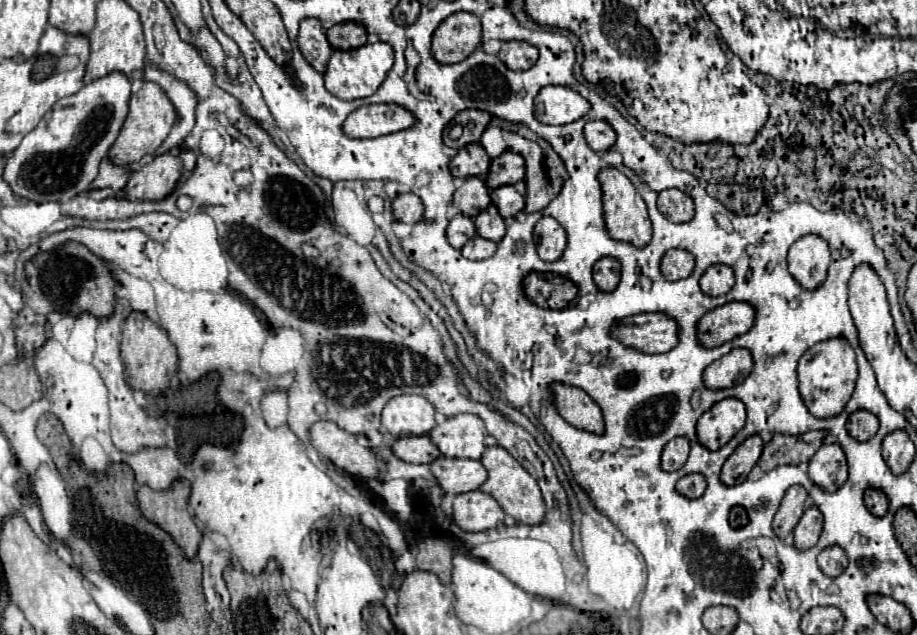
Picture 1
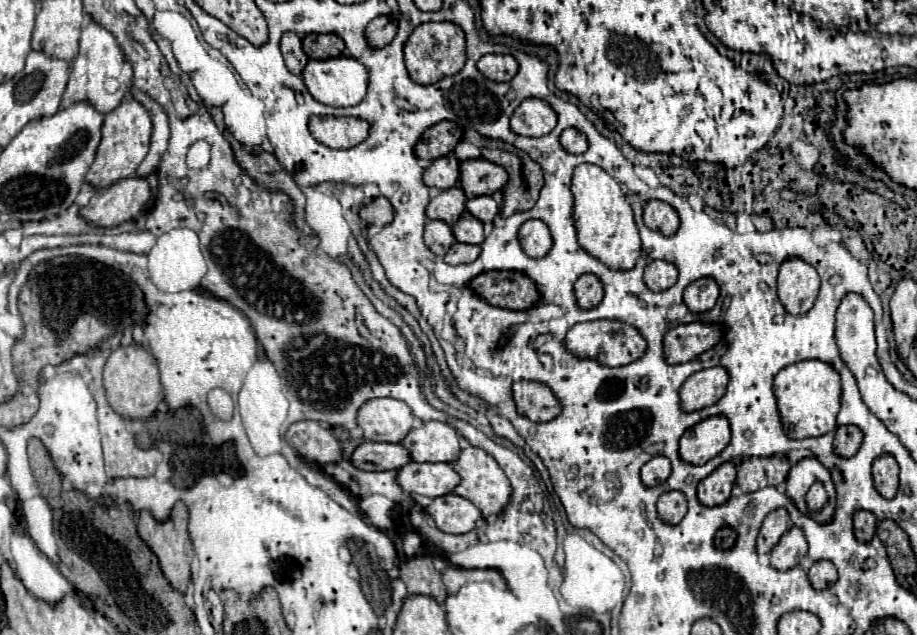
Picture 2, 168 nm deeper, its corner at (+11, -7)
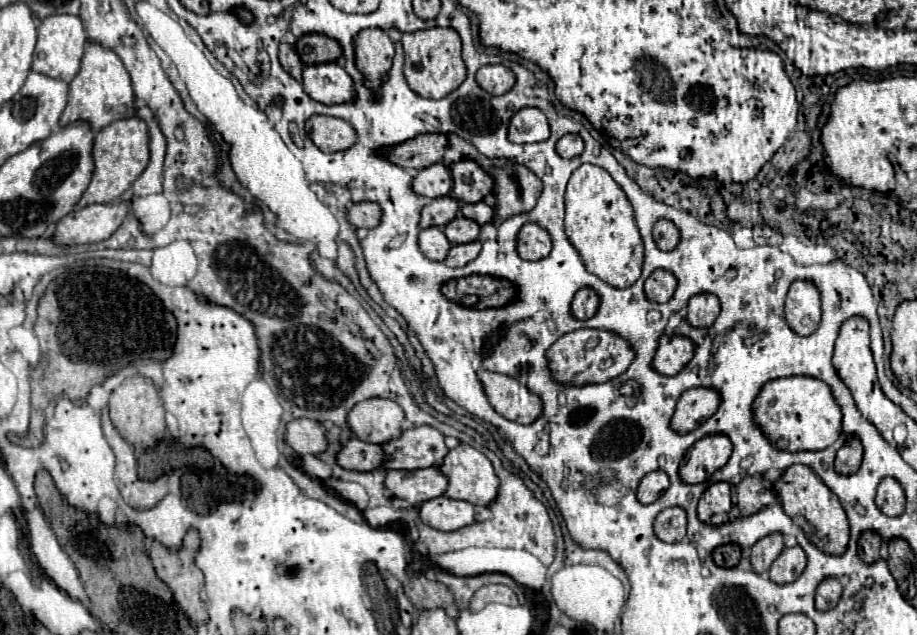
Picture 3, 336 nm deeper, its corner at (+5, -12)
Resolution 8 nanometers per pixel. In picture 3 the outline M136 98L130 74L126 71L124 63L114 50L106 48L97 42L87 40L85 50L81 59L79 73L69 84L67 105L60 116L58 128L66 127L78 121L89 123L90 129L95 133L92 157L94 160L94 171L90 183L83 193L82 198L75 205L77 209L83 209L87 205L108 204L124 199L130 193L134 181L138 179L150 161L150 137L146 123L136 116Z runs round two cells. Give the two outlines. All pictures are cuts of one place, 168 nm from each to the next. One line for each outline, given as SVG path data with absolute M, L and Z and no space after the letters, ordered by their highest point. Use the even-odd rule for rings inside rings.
M87 40L79 73L69 84L67 105L60 116L58 128L78 121L89 123L92 132L98 133L113 121L136 116L136 98L130 74L114 50Z
M138 116L113 121L104 129L95 133L92 157L94 171L90 183L82 198L75 205L83 209L87 205L108 204L124 199L130 193L134 181L138 179L150 161L150 137L146 123Z

